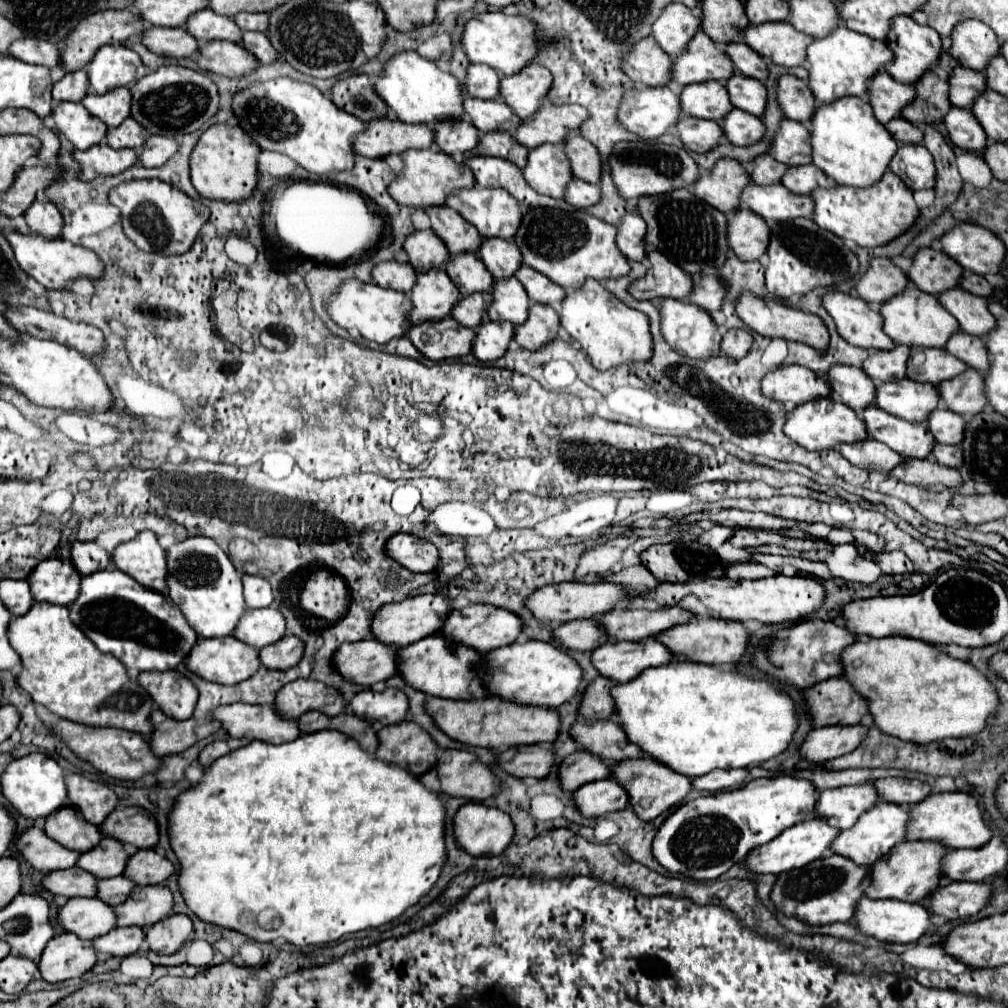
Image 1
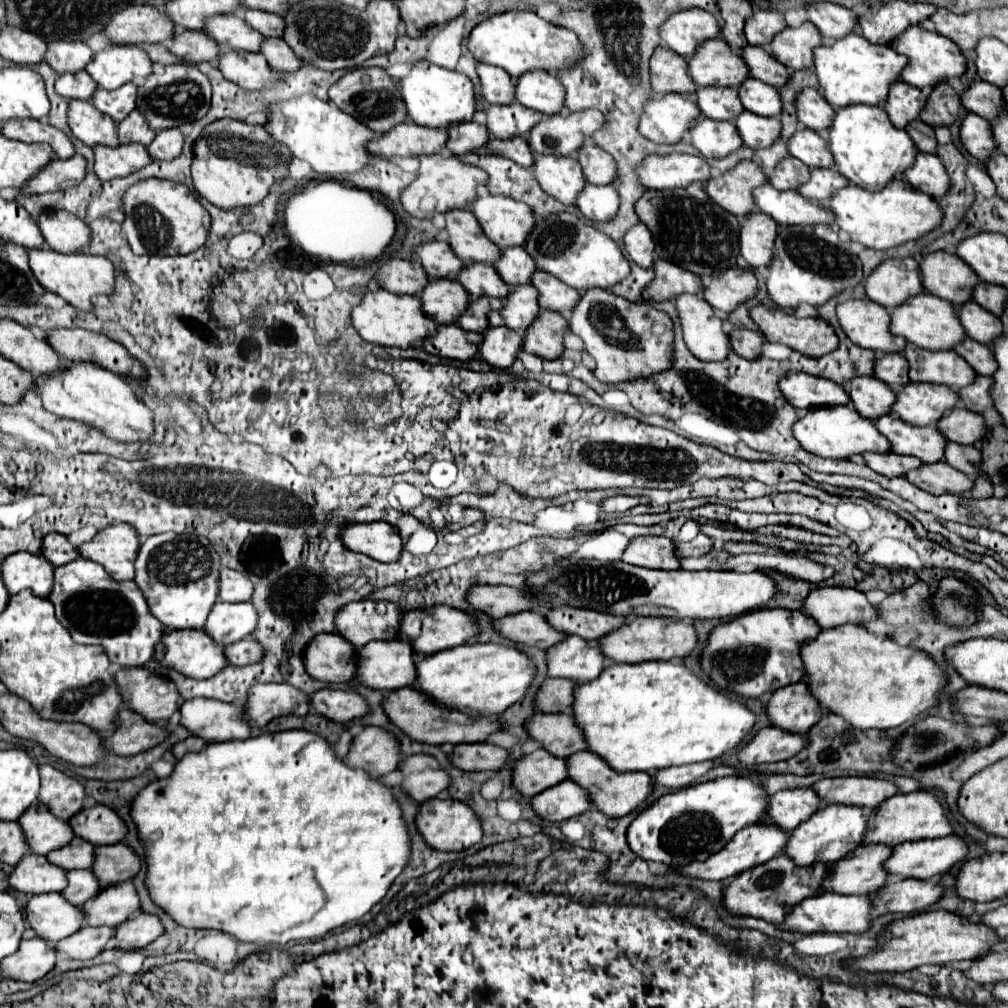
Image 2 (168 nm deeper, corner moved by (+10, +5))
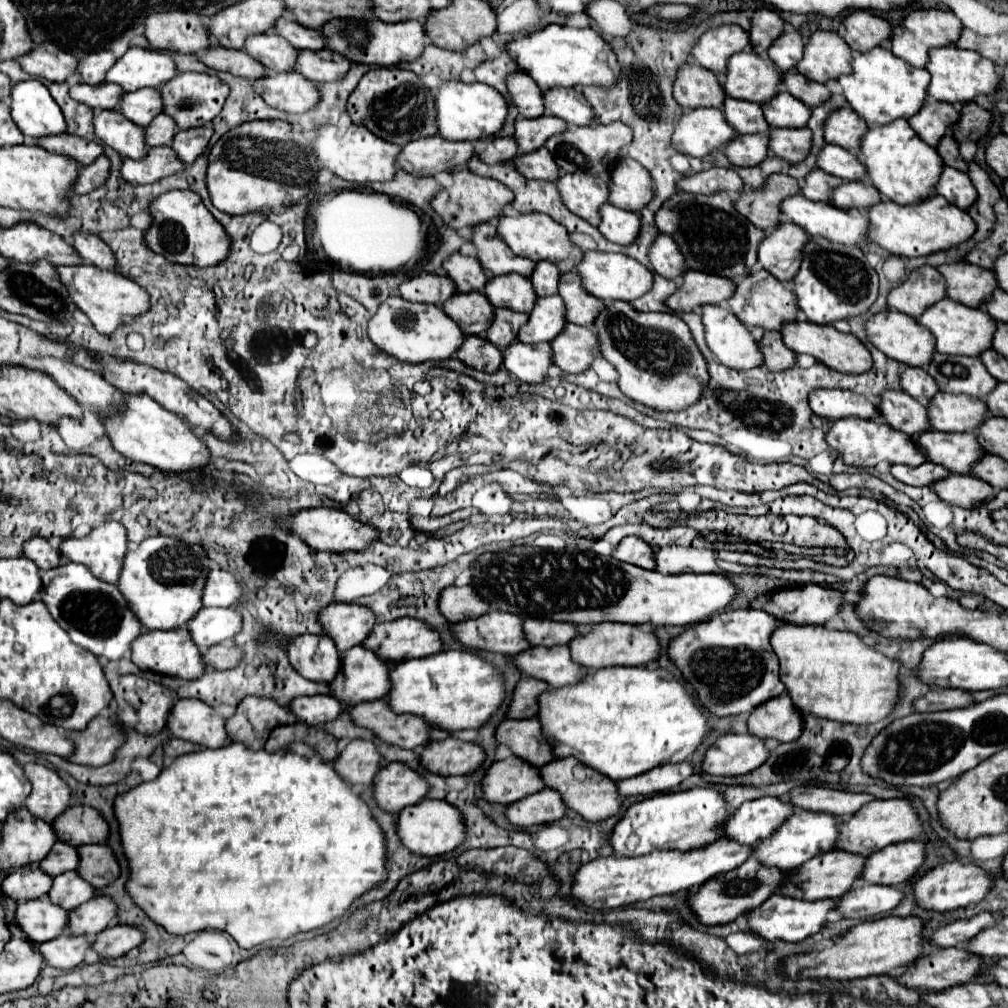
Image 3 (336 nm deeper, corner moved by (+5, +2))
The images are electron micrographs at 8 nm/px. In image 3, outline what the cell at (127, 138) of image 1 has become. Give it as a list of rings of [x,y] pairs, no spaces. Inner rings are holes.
[[[159,114],[151,120],[151,124],[145,128],[145,146],[169,146],[177,128],[167,120],[167,116]]]

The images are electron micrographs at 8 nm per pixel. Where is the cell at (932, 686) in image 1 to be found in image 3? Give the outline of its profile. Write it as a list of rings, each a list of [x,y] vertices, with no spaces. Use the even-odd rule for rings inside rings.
[[[787,624],[773,632],[771,646],[779,656],[783,684],[801,712],[859,726],[887,718],[901,702],[899,660],[867,646],[855,632]]]

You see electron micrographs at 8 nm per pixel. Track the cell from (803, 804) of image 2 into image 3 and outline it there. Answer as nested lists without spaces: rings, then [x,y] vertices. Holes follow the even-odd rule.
[[[759,798],[751,800],[747,804],[741,804],[741,808],[731,814],[731,820],[727,820],[727,836],[739,840],[741,844],[755,844],[759,840],[771,838],[793,814],[795,806],[789,798]]]

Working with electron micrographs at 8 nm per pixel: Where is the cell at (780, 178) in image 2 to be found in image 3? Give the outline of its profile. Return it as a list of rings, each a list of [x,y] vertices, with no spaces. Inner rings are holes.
[[[819,168],[811,170],[807,176],[805,176],[805,182],[801,184],[801,194],[809,200],[819,200],[819,202],[827,202],[827,192],[831,192],[831,188],[839,186],[843,180],[841,178],[835,178]]]

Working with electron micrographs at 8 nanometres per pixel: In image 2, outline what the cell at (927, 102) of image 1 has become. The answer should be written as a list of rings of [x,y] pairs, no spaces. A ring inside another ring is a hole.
[[[940,83],[930,93],[928,103],[920,117],[924,123],[928,123],[932,127],[950,127],[956,123],[956,115],[958,115],[958,119],[962,115],[960,95],[948,83]],[[956,97],[958,97],[958,101],[956,101]]]

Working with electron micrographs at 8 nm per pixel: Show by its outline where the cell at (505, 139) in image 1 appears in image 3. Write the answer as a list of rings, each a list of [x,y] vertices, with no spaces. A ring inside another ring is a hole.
[[[539,148],[529,154],[519,154],[519,156],[515,156],[513,164],[527,178],[555,182],[555,176],[559,176],[559,168],[555,168],[555,162],[551,160],[551,154],[547,152],[547,148]]]

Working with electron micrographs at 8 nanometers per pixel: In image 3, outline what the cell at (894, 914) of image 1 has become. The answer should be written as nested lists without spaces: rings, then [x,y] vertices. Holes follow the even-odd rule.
[[[775,894],[771,896],[771,900],[767,900],[767,904],[763,904],[763,908],[751,912],[751,916],[747,916],[749,928],[753,932],[757,932],[763,940],[785,940],[785,942],[801,942],[817,932],[821,932],[827,922],[831,912],[837,910],[837,902],[835,900],[817,900],[817,902],[809,902],[809,900],[799,900],[799,898],[791,898],[791,896],[783,896],[783,894]]]

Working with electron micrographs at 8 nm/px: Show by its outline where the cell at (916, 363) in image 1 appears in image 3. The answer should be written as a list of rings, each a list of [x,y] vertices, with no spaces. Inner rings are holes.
[[[935,352],[931,364],[927,366],[927,372],[937,382],[941,392],[983,398],[997,384],[981,360],[969,356],[947,356]]]

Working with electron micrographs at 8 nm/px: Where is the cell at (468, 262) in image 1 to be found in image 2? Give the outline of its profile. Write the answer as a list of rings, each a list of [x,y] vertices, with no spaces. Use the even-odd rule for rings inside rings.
[[[468,263],[458,275],[462,287],[470,293],[470,297],[506,297],[510,287],[494,273],[492,265],[486,263]]]

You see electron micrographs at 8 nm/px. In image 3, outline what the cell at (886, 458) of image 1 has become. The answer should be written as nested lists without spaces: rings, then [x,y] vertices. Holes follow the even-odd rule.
[[[923,462],[919,466],[905,466],[905,464],[895,464],[889,468],[889,472],[901,480],[903,484],[909,486],[931,486],[935,480],[943,478],[949,474],[949,470],[945,470],[939,464],[931,464],[931,462]]]

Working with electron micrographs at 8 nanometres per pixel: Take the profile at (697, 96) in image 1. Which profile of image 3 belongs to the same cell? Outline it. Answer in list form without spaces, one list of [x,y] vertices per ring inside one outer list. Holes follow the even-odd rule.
[[[725,98],[723,102],[723,114],[729,126],[737,134],[755,134],[755,132],[767,132],[769,124],[763,120],[761,106],[755,102],[743,102],[737,98]]]

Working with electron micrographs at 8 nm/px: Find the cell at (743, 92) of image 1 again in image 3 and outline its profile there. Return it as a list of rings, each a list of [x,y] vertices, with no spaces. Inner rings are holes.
[[[777,92],[769,102],[763,102],[761,108],[767,124],[775,128],[801,128],[811,116],[811,110],[789,92]]]

